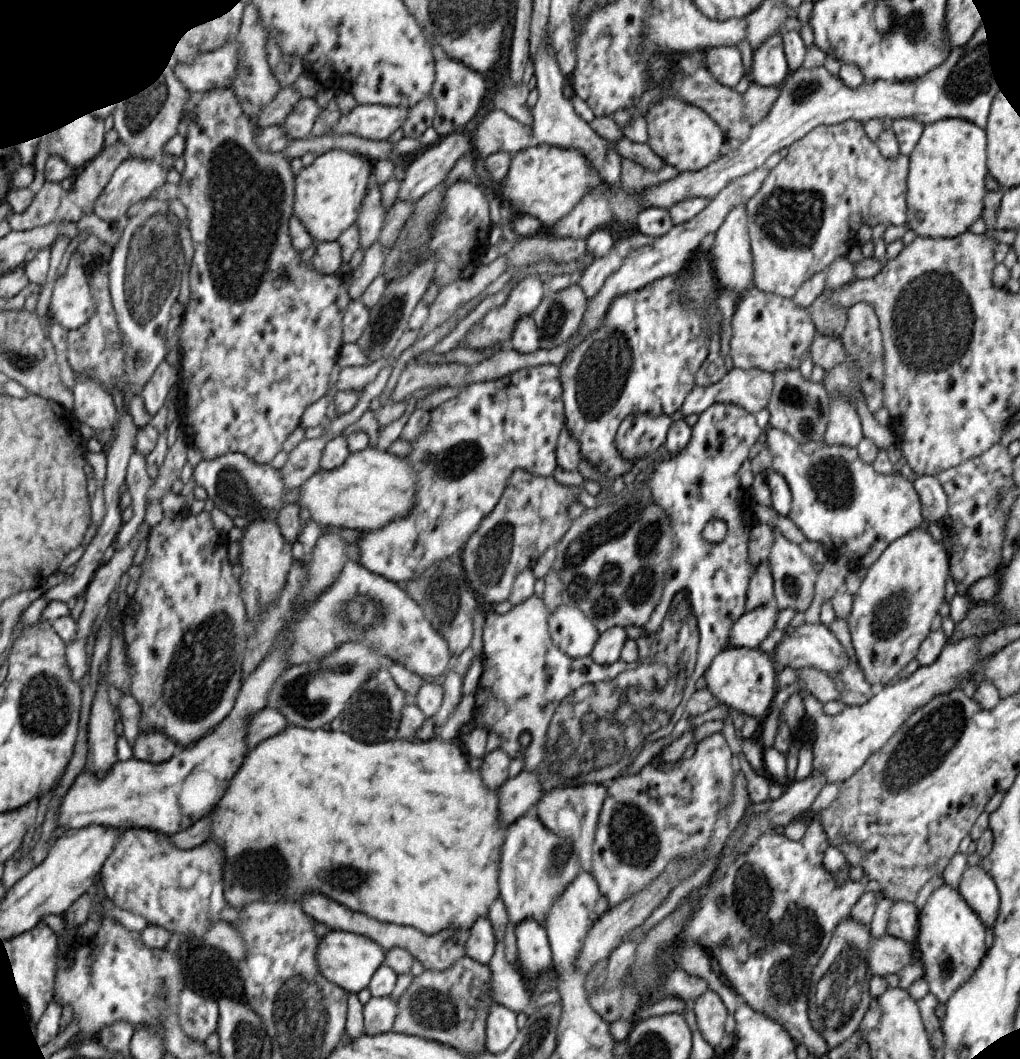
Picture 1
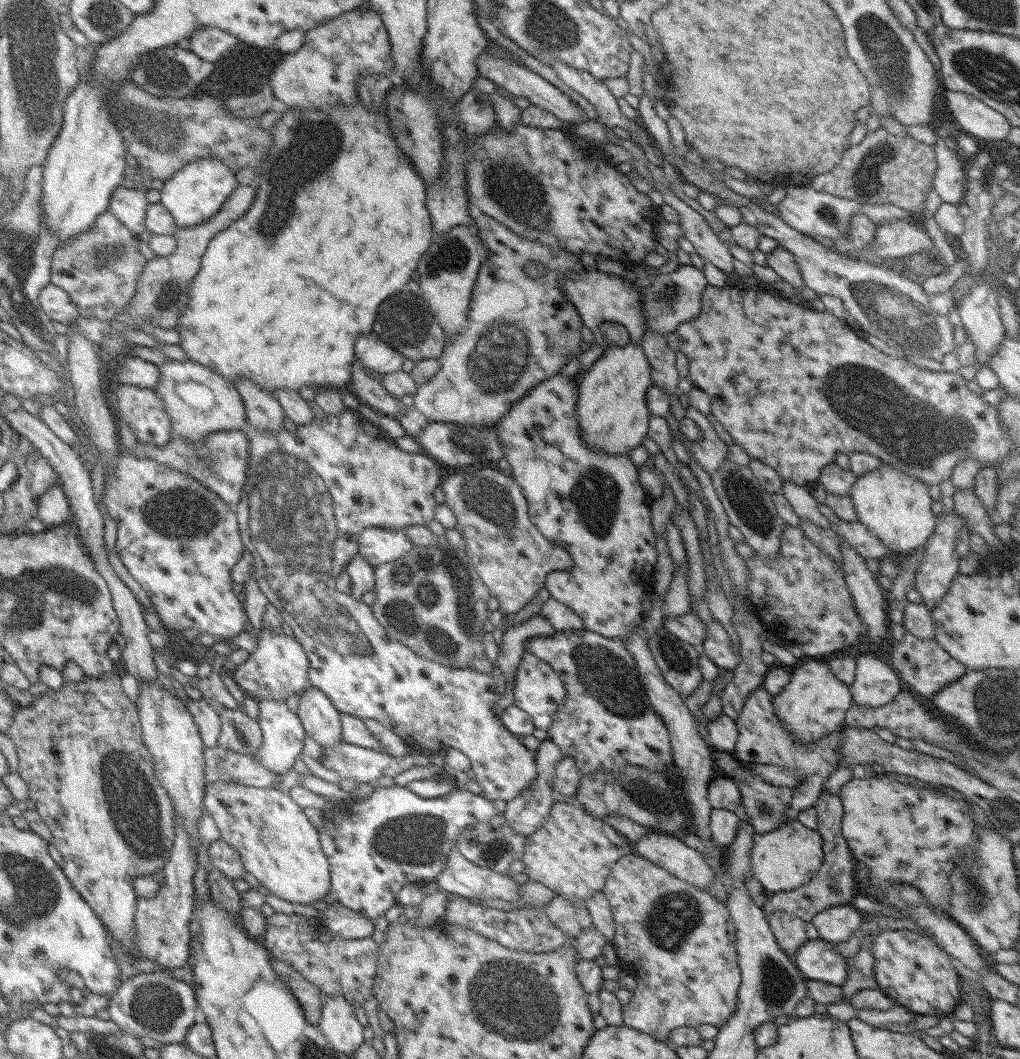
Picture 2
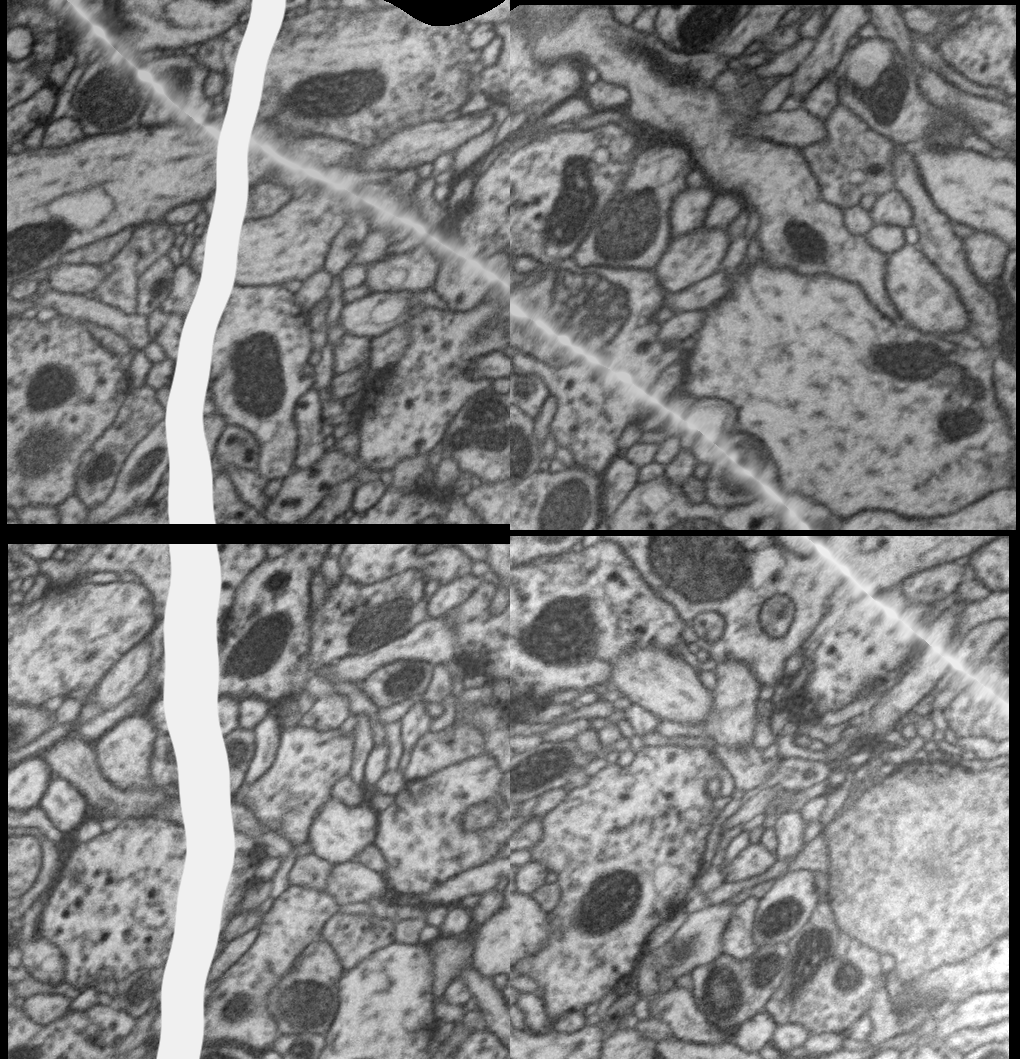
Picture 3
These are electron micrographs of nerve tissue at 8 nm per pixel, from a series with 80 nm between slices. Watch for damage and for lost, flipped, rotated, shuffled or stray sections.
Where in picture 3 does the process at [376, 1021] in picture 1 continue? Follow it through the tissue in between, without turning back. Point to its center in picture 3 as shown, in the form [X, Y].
[891, 209]

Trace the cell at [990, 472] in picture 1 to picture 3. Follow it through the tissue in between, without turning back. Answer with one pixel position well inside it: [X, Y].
[119, 288]

